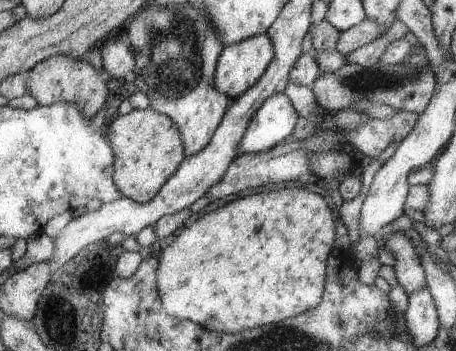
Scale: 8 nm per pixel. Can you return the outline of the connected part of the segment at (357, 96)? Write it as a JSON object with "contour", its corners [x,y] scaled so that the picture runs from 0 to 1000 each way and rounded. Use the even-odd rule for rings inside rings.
{"contour":[[[825,179],[811,194],[785,182],[754,182],[737,205],[706,208],[680,248],[697,296],[719,316],[741,319],[750,308],[779,299],[785,285],[803,285],[816,296],[846,296],[868,316],[899,316],[919,328],[934,313],[952,274],[956,236],[956,217],[939,188],[912,199],[893,182]]]}

